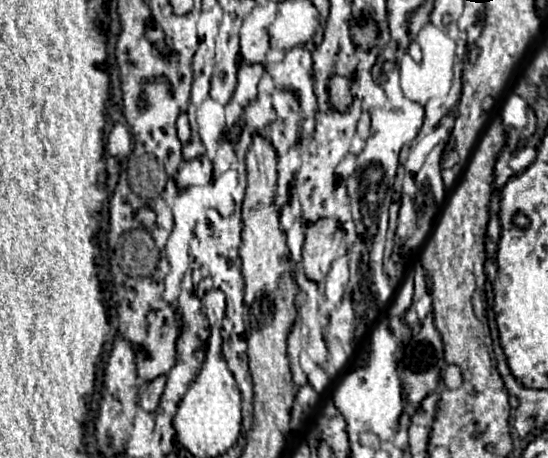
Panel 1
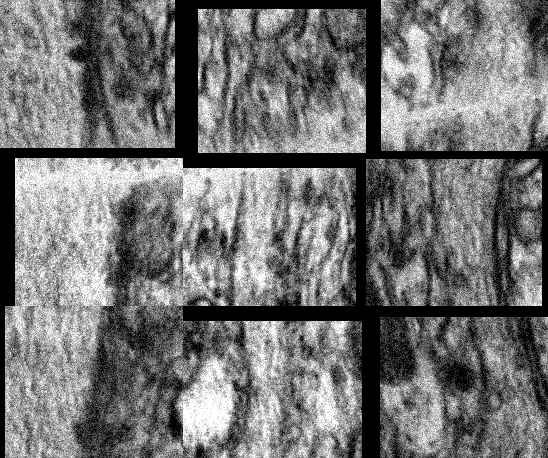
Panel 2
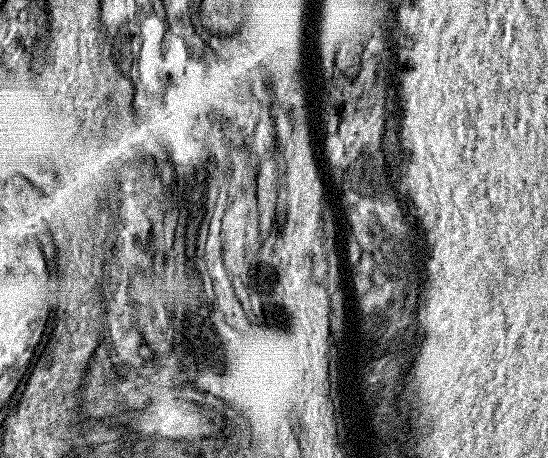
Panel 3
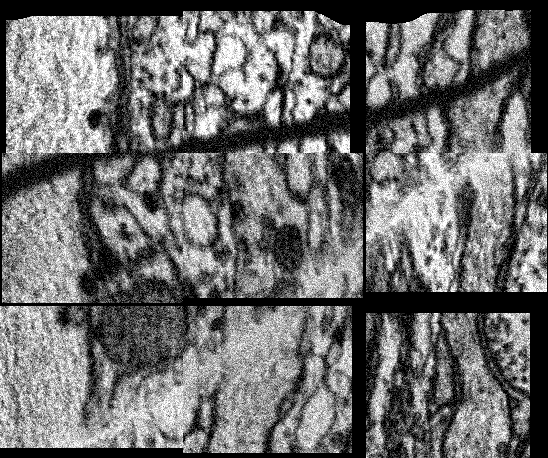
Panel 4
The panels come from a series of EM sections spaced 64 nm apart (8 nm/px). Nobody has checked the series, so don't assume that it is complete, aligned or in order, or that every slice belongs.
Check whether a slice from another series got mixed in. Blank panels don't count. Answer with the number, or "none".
none

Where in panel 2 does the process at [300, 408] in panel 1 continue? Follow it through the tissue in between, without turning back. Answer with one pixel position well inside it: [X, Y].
[306, 388]

